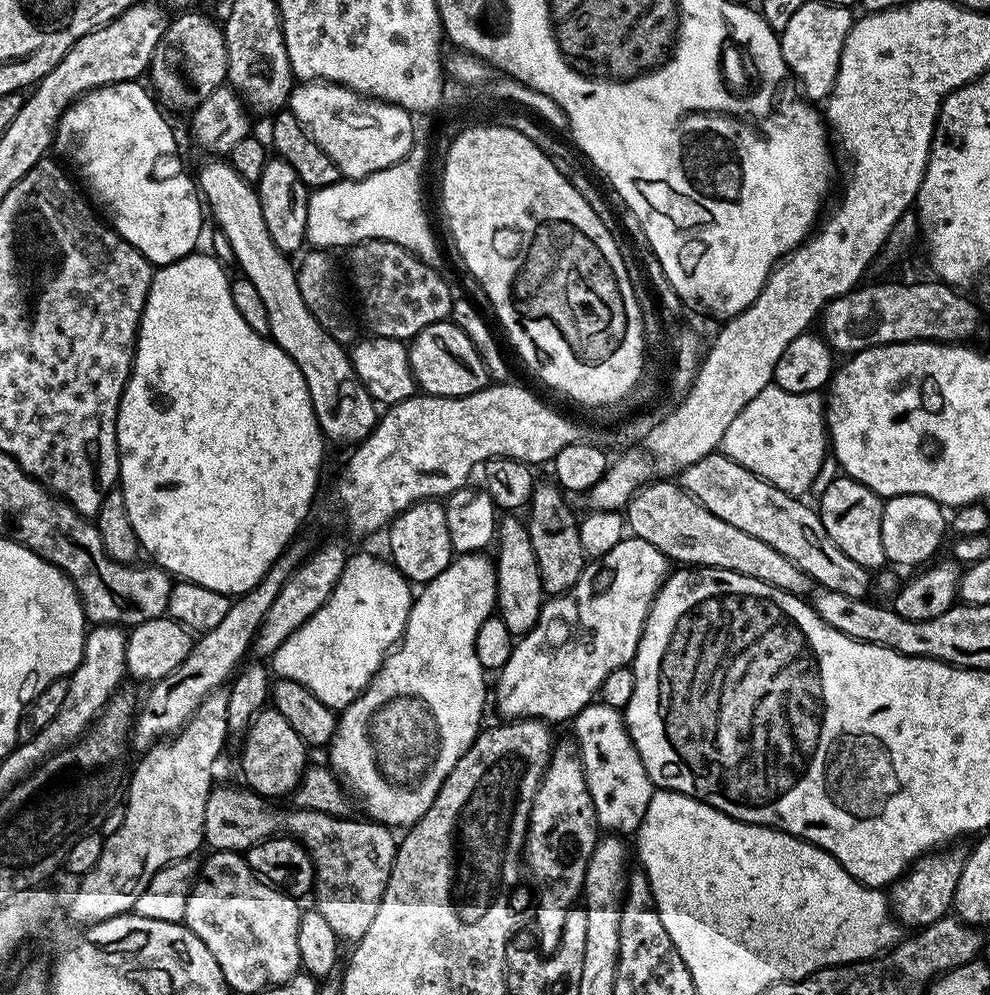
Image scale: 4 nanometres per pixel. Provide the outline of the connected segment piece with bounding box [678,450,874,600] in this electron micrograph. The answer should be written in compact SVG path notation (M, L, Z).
M717 450L706 458L698 458L698 462L679 473L678 483L702 506L706 506L714 518L722 518L722 522L730 522L730 526L737 530L762 538L762 542L766 542L766 546L774 546L778 554L786 554L786 558L796 563L821 589L859 600L869 595L868 587L871 589L874 584L869 569L858 566L854 558L846 558L846 554L842 554L834 538L826 534L826 526L822 526L820 513L813 505L811 508L803 504L803 499L778 490L778 486L755 476L746 470L746 466L725 456L723 451Z

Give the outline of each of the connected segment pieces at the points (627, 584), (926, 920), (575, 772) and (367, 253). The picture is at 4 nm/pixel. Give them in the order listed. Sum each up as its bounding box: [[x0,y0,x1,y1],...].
[[495,534,670,726],[890,846,966,925],[522,742,597,949],[346,240,451,342]]

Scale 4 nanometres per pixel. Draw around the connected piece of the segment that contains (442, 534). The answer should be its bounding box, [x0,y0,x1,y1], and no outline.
[387,499,454,586]

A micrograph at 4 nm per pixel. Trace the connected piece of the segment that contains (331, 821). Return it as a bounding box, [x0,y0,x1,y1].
[204,786,398,941]

